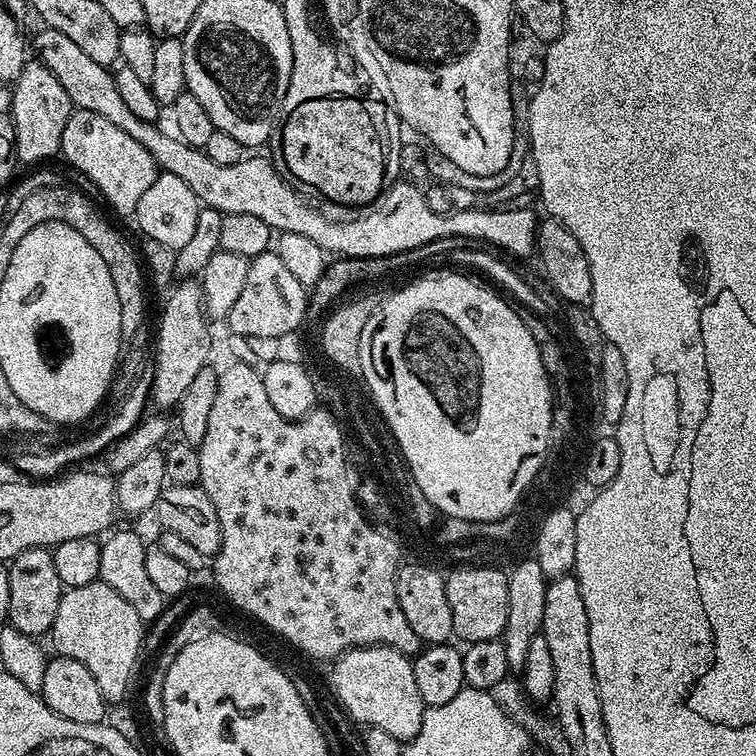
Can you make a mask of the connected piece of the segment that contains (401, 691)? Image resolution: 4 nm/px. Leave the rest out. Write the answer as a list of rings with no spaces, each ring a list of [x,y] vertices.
[[[352,648],[337,656],[331,668],[332,692],[360,726],[386,730],[386,734],[401,742],[413,740],[418,730],[422,730],[426,705],[414,683],[414,670],[409,657],[393,648]]]

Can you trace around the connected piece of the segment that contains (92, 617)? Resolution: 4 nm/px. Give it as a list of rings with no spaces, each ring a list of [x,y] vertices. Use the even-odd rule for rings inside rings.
[[[102,583],[87,584],[77,588],[69,588],[58,602],[58,614],[54,618],[54,626],[50,633],[55,651],[66,658],[74,658],[74,662],[82,662],[86,670],[98,682],[98,690],[102,690],[105,705],[120,706],[125,703],[124,695],[132,684],[132,675],[136,672],[136,663],[140,660],[140,643],[144,640],[145,621],[134,614],[134,610],[119,595],[110,590],[110,586]]]

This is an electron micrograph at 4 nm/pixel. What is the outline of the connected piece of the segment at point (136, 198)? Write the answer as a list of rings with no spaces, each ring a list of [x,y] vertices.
[[[76,108],[62,130],[60,156],[68,159],[98,191],[104,200],[120,216],[131,217],[136,211],[142,194],[154,186],[158,169],[154,158],[126,130],[118,130],[114,122],[94,114],[90,110]]]

